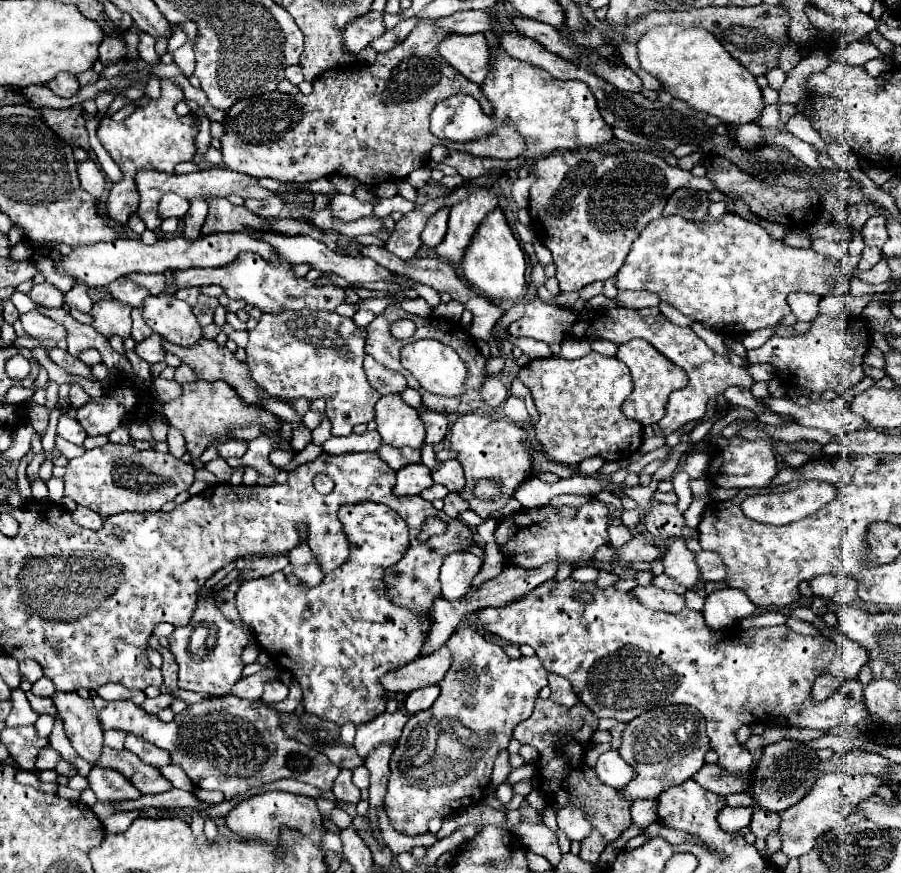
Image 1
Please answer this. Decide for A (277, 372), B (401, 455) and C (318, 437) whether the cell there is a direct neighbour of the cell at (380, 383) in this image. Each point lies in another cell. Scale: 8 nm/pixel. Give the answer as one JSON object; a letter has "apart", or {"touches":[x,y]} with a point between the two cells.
{"A":{"touches":[367,379]},"B":"apart","C":"apart"}

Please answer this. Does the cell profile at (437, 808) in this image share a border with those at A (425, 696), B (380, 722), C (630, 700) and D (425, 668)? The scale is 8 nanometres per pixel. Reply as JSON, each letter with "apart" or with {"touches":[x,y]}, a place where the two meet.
{"A":{"touches":[436,698]},"B":{"touches":[401,733]},"C":{"touches":[542,664]},"D":{"touches":[450,664]}}

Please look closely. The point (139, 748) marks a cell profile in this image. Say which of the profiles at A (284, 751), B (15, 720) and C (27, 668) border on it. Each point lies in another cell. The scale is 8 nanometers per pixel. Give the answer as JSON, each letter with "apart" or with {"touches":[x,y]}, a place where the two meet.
{"A":{"touches":[152,742]},"B":"apart","C":"apart"}

